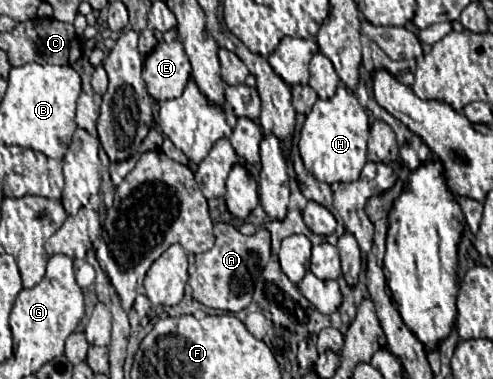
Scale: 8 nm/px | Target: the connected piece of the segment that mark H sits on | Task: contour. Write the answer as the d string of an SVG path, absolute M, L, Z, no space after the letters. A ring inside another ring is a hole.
M344 84L338 86L334 98L318 100L306 114L304 126L300 130L298 150L306 170L326 184L334 182L354 182L366 164L366 142L368 142L368 114L360 106L356 94Z

